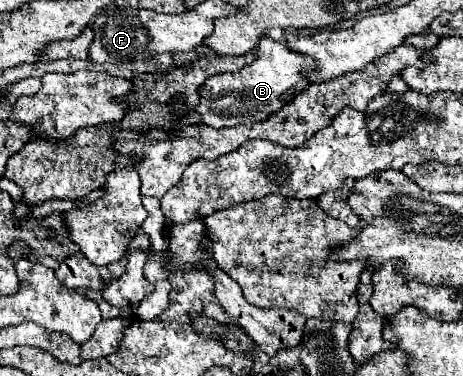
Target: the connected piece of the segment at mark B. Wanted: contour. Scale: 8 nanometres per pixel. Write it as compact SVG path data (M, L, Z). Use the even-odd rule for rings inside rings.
M261 37L259 47L257 47L257 59L247 65L245 69L239 69L237 73L223 73L209 77L203 83L201 89L201 103L199 103L199 113L203 117L203 123L215 129L221 127L235 127L241 123L261 123L265 121L271 113L279 111L287 101L283 95L287 91L303 91L309 81L303 75L305 71L317 69L315 59L303 53L295 53L291 47L273 41L271 37Z

